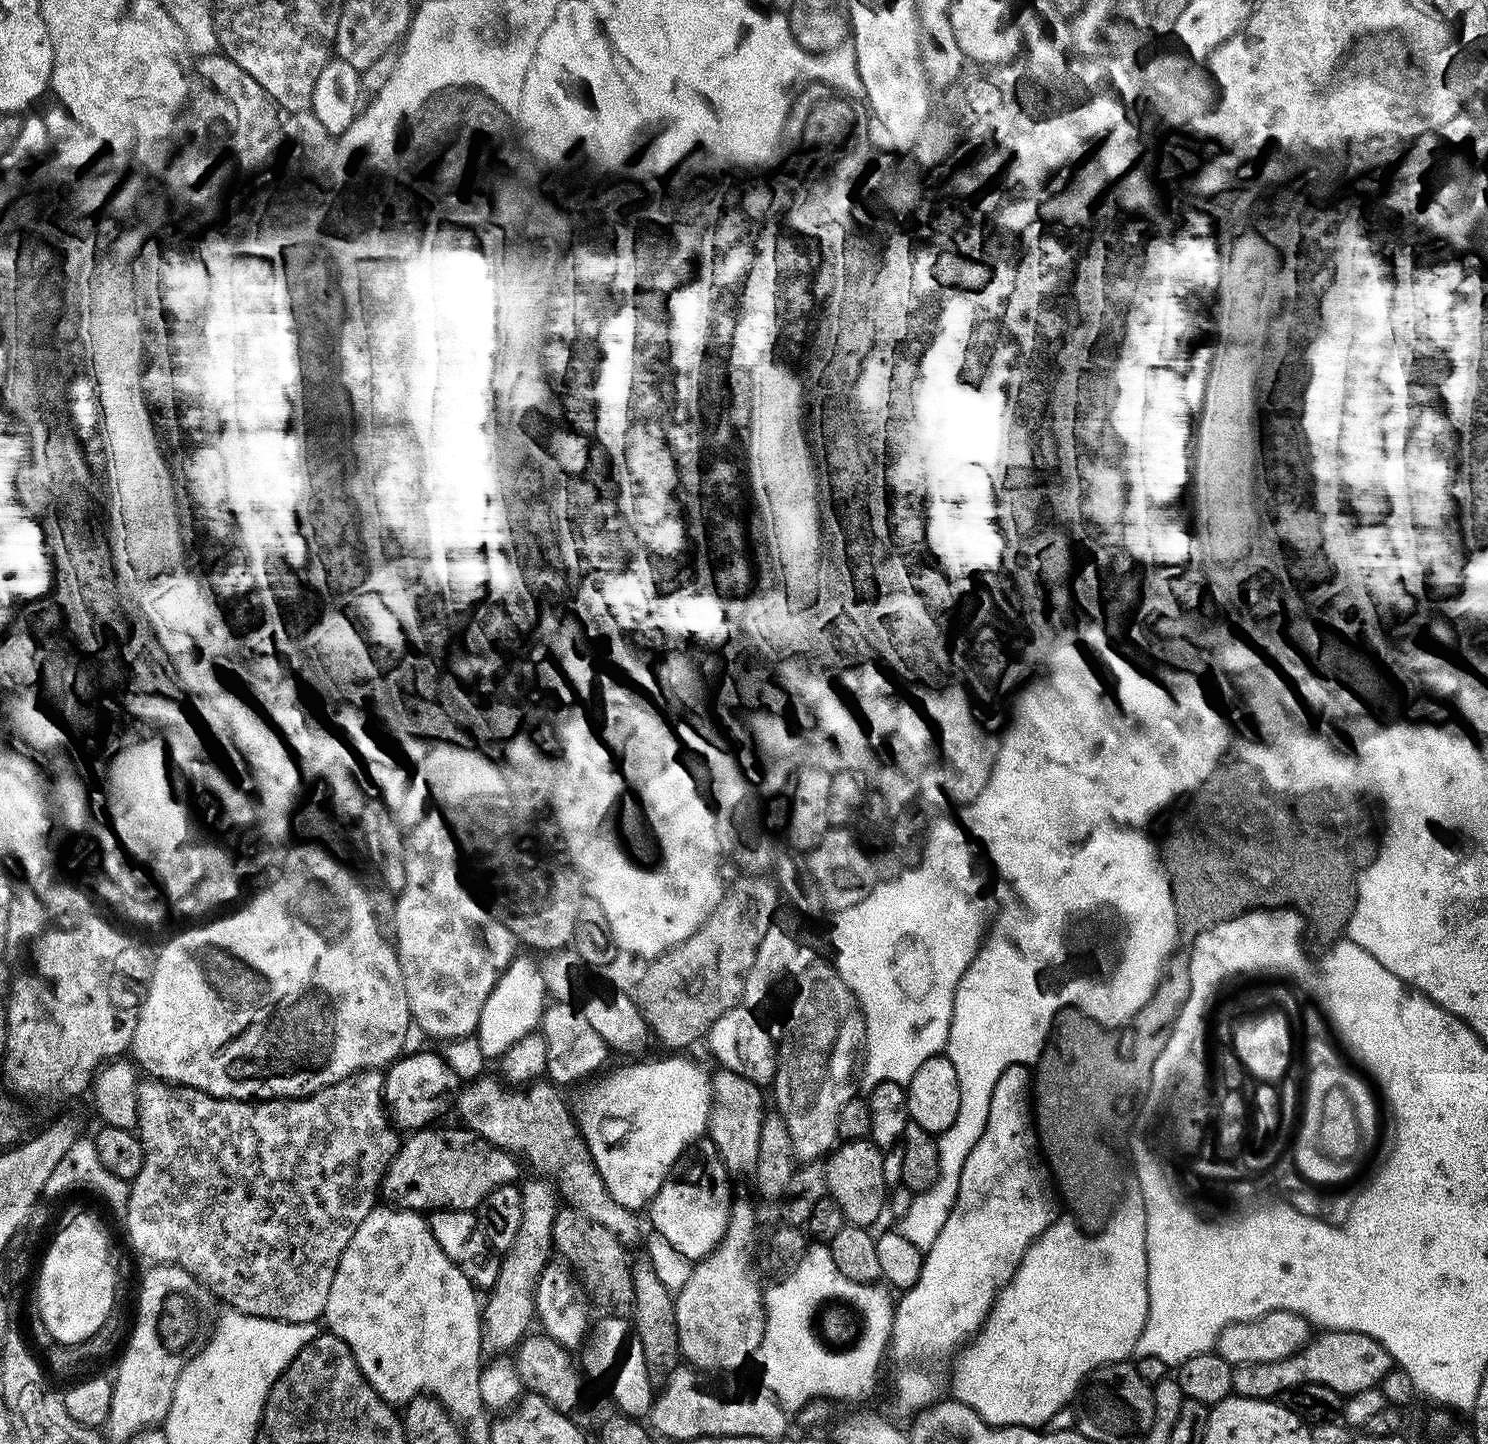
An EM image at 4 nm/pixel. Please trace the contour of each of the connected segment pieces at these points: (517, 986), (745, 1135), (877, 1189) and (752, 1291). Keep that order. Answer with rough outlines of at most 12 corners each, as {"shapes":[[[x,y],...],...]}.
{"shapes":[[[517,955],[490,990],[474,1037],[501,1058],[546,1007],[537,961]],[[711,1073],[707,1135],[729,1173],[755,1173],[761,1085]],[[871,1139],[827,1157],[827,1195],[849,1224],[886,1212],[884,1152]],[[756,1210],[674,1296],[680,1355],[736,1372],[760,1351]]]}

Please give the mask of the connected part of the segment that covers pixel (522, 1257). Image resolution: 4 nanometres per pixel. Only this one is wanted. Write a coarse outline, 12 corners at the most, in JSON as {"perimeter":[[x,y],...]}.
{"perimeter":[[522,1184],[522,1222],[486,1304],[493,1353],[534,1320],[536,1280],[553,1255],[558,1189]]}

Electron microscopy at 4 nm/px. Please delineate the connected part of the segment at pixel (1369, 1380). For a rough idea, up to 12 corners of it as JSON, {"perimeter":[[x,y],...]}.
{"perimeter":[[1324,1330],[1285,1360],[1233,1367],[1237,1396],[1321,1384],[1377,1387],[1391,1354],[1361,1332]]}

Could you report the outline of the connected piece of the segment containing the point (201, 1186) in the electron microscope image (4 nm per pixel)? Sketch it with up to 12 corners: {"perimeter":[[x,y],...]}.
{"perimeter":[[384,1076],[136,1090],[133,1250],[319,1321],[402,1143]]}

